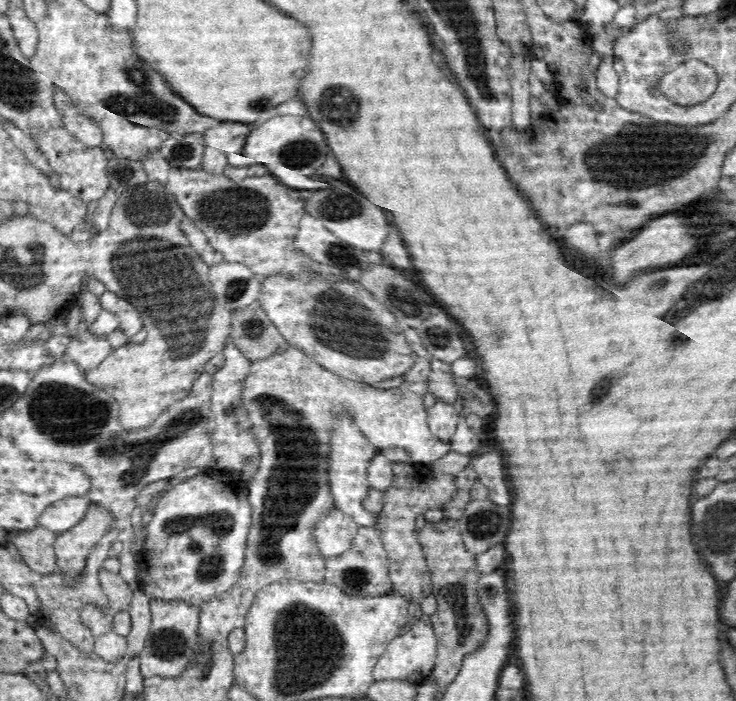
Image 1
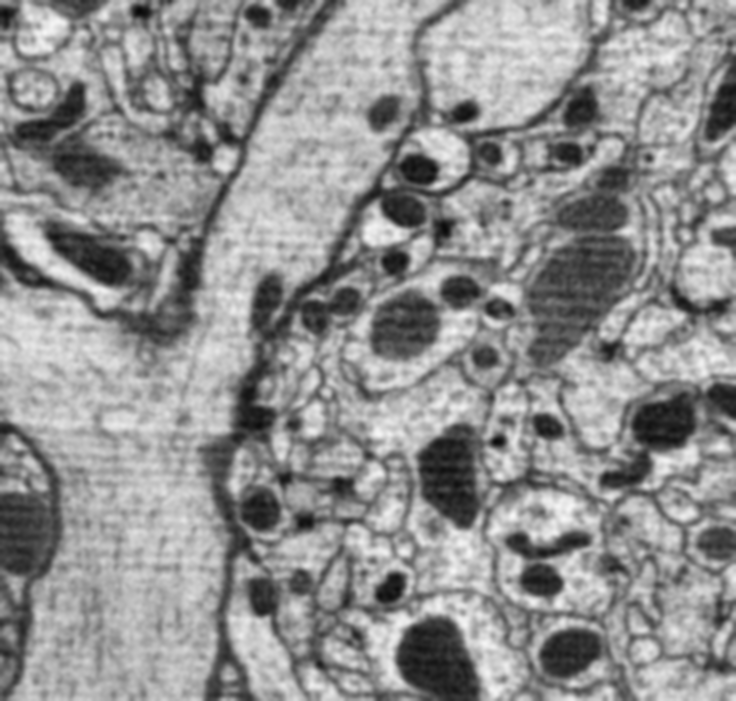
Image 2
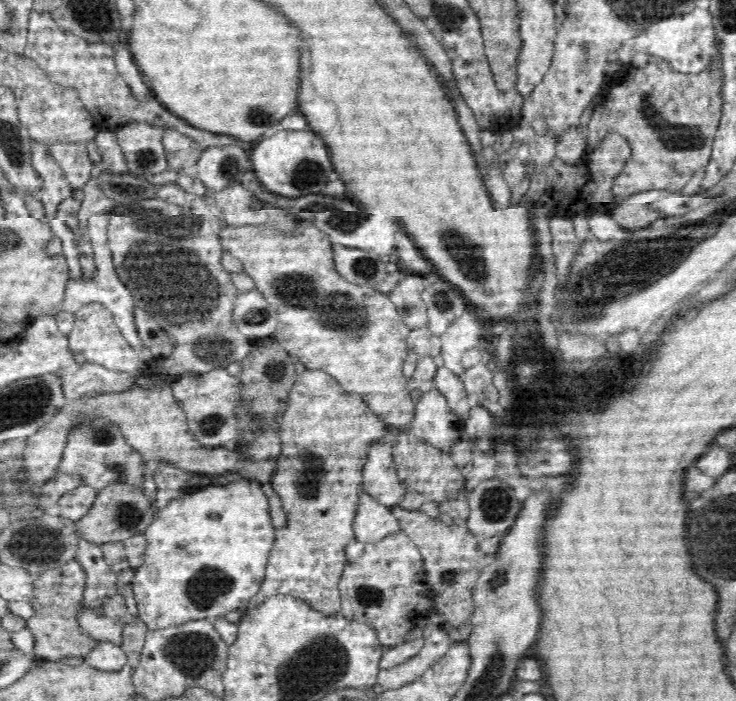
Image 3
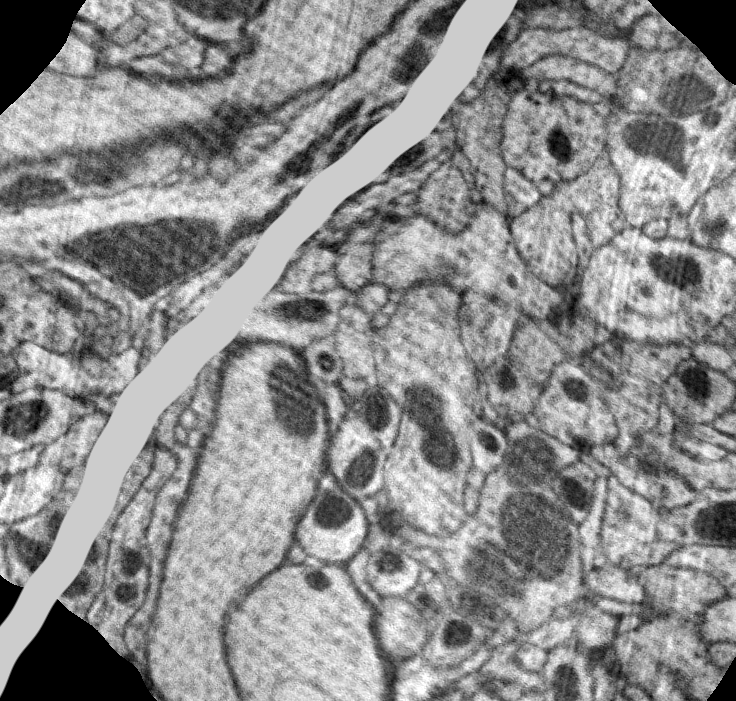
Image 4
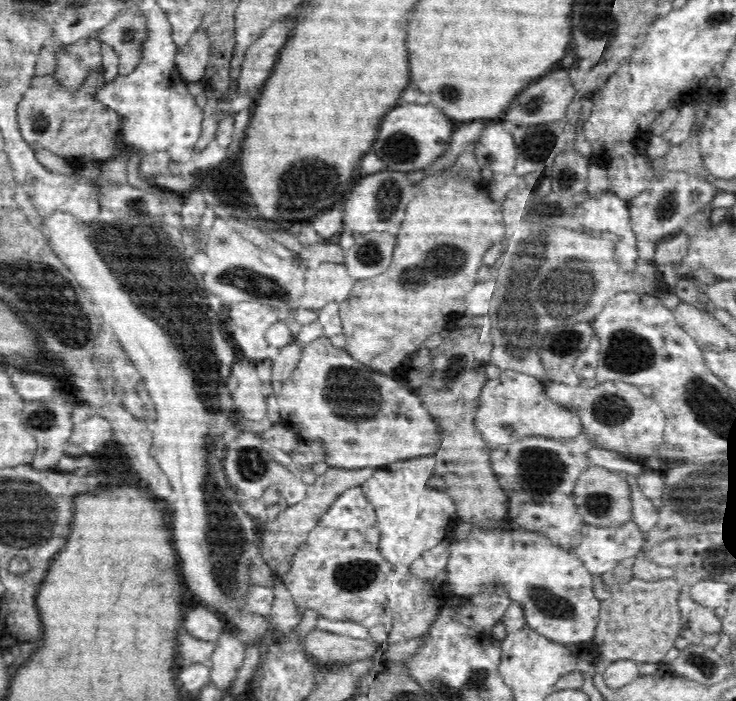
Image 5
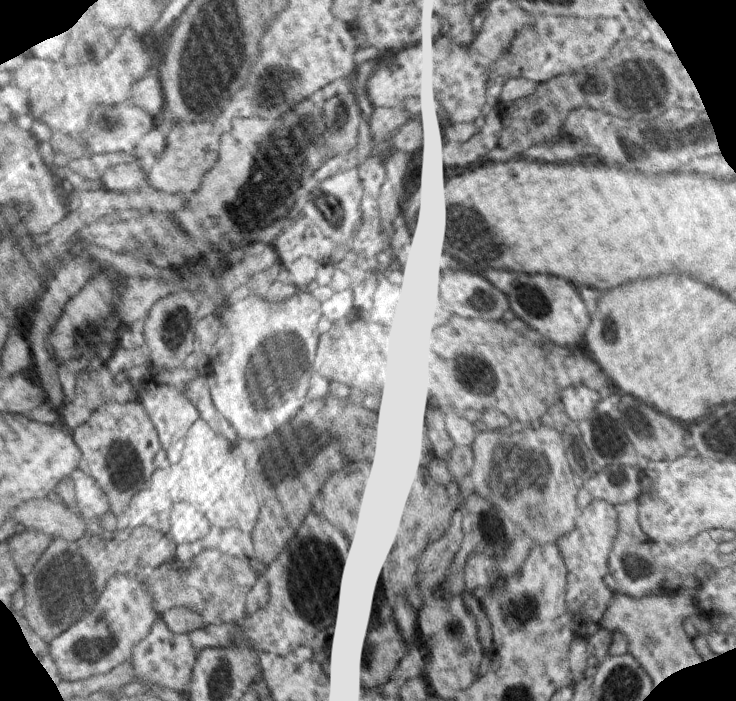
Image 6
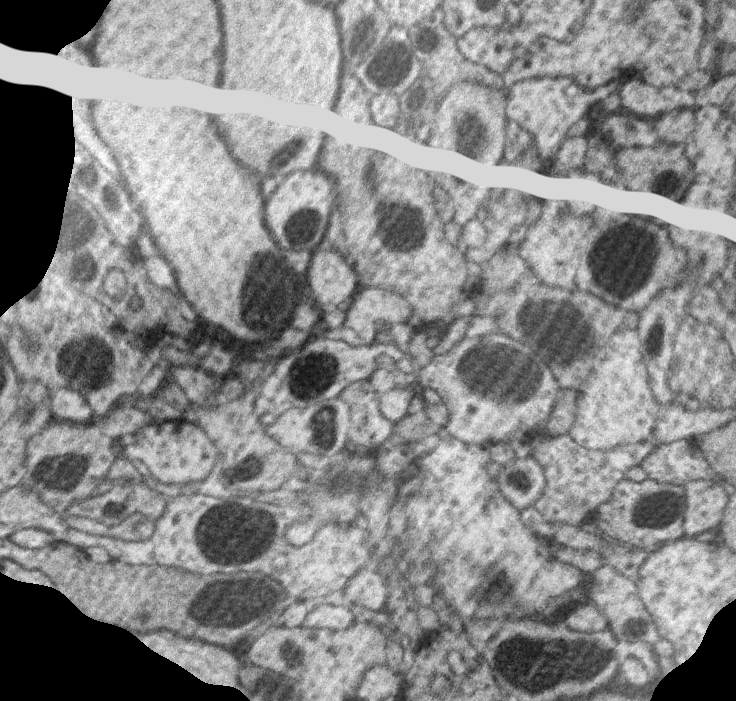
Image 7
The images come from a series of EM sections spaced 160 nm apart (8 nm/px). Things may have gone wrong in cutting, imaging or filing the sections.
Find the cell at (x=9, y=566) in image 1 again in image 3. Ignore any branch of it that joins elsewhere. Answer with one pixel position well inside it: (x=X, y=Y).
(x=13, y=584)

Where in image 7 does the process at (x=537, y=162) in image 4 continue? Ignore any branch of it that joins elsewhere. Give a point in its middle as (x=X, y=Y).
(x=645, y=515)

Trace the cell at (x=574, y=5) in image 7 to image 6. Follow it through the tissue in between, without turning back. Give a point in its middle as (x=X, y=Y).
(x=584, y=552)

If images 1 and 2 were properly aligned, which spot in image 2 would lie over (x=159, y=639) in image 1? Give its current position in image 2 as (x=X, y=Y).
(x=592, y=637)

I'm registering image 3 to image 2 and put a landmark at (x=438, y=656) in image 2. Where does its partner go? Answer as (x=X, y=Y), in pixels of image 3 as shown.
(x=313, y=655)

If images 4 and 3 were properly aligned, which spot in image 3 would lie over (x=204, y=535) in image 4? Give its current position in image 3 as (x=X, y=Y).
(x=394, y=80)

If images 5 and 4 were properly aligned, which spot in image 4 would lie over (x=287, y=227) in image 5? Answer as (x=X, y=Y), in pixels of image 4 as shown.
(x=294, y=376)

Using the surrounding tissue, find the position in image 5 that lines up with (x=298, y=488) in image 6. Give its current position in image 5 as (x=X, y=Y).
(x=457, y=455)

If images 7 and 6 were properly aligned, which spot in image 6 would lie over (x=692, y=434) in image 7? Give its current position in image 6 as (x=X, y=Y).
(x=162, y=529)

